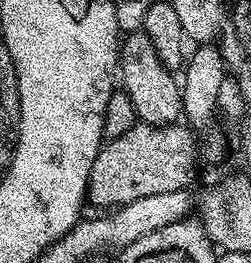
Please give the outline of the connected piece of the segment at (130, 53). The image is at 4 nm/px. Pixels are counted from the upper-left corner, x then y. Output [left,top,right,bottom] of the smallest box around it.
[119,31,182,125]

